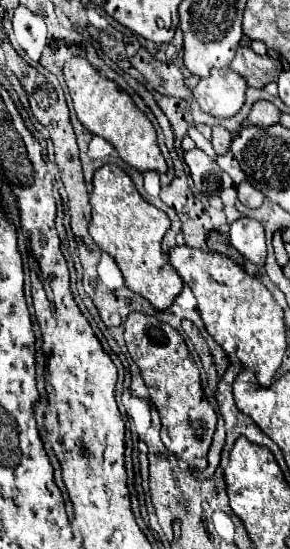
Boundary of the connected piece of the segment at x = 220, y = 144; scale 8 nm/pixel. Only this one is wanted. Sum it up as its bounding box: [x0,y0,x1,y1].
[213,127,231,155]

